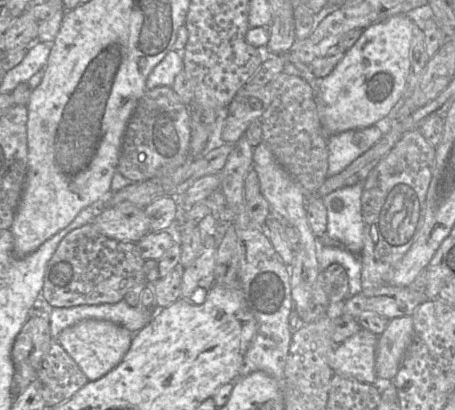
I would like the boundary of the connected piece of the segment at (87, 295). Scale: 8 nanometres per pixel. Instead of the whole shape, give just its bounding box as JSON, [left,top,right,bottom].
[42,223,145,307]

